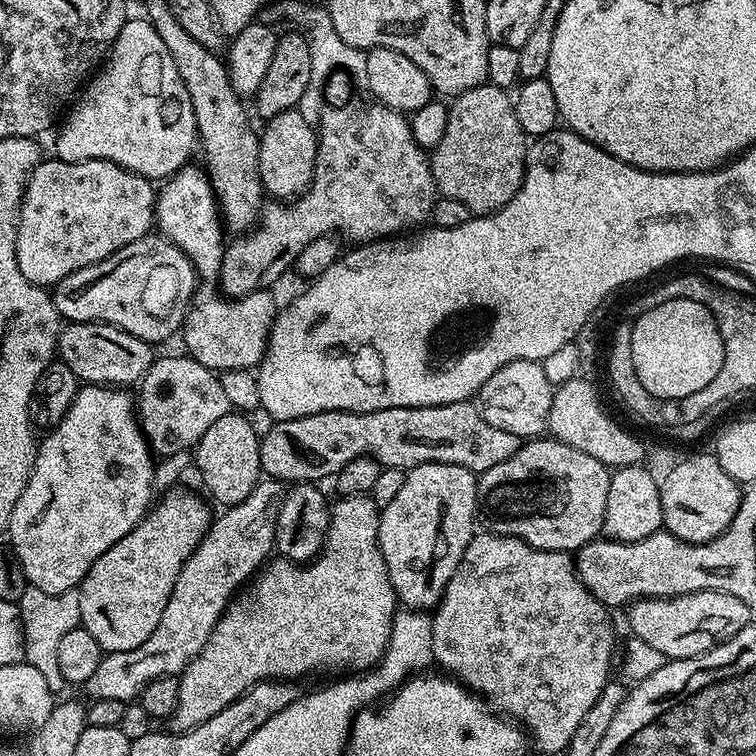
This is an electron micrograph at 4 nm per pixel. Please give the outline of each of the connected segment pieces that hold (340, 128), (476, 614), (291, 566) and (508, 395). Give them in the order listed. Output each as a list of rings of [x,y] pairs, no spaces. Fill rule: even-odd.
[[[337,70],[329,75],[327,87],[324,89],[324,99],[328,105],[323,107],[320,112],[318,123],[318,139],[316,142],[316,169],[312,175],[312,183],[308,185],[307,192],[298,196],[295,202],[268,202],[260,209],[259,227],[255,230],[249,230],[243,234],[237,235],[236,240],[227,245],[224,249],[224,257],[222,258],[222,266],[220,267],[220,278],[218,288],[223,295],[229,298],[237,296],[245,296],[246,294],[254,294],[255,292],[263,292],[271,289],[272,283],[283,274],[284,271],[291,269],[295,265],[298,254],[302,254],[302,250],[310,242],[314,242],[318,238],[335,234],[337,237],[343,238],[345,241],[356,240],[357,245],[367,244],[374,240],[383,240],[385,238],[395,237],[397,234],[407,233],[409,230],[415,229],[417,226],[423,225],[425,221],[432,215],[432,206],[437,199],[438,193],[436,183],[432,181],[432,165],[429,157],[426,155],[425,149],[418,146],[418,142],[412,133],[412,126],[409,117],[402,112],[395,112],[392,108],[379,102],[368,102],[368,105],[362,104],[340,104],[352,92],[354,80],[348,72]]]
[[[480,530],[472,537],[466,546],[466,554],[462,554],[462,562],[458,562],[458,570],[454,570],[454,578],[446,586],[439,604],[431,613],[432,637],[434,638],[433,661],[441,664],[443,671],[454,680],[459,680],[469,692],[483,698],[488,707],[499,715],[521,725],[530,737],[531,743],[540,752],[560,752],[567,749],[570,738],[574,738],[574,730],[578,730],[578,722],[586,718],[586,712],[594,702],[598,702],[598,694],[610,683],[608,671],[612,668],[612,647],[616,644],[616,636],[612,633],[612,620],[609,609],[604,607],[588,587],[580,581],[576,573],[575,559],[567,552],[551,552],[538,550],[526,542],[513,536],[499,536],[497,532]]]
[[[371,495],[367,496],[340,496],[339,499],[331,505],[330,519],[328,522],[328,533],[324,539],[324,545],[320,547],[320,552],[316,559],[309,560],[307,564],[295,564],[293,560],[283,558],[272,558],[267,561],[257,571],[254,579],[229,603],[220,621],[214,626],[206,646],[193,658],[192,661],[184,667],[178,679],[178,706],[172,711],[170,717],[171,727],[176,732],[189,732],[192,728],[202,726],[214,714],[221,712],[226,706],[233,704],[236,699],[249,692],[258,682],[263,680],[295,680],[299,681],[300,676],[308,676],[311,672],[336,672],[340,674],[347,673],[349,670],[368,670],[379,664],[380,659],[384,657],[386,646],[390,642],[392,633],[392,623],[398,611],[398,601],[396,591],[390,582],[390,574],[386,570],[386,562],[382,558],[382,550],[378,546],[378,522],[380,521],[380,509],[373,502]]]
[[[511,360],[480,387],[478,407],[490,426],[498,426],[498,430],[506,430],[521,438],[540,438],[548,426],[553,391],[554,386],[550,378],[546,378],[541,361]]]

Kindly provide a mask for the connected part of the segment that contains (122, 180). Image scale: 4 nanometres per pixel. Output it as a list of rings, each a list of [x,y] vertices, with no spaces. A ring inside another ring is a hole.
[[[41,159],[28,176],[24,197],[20,200],[20,214],[16,221],[18,270],[22,270],[26,282],[51,289],[62,278],[66,278],[66,274],[74,274],[74,270],[82,270],[82,266],[94,266],[94,262],[110,258],[110,254],[122,250],[122,246],[130,246],[130,242],[138,242],[138,238],[153,231],[156,194],[153,181],[112,161]]]

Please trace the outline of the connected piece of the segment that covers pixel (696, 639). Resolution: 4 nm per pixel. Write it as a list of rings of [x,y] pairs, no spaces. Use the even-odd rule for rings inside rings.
[[[695,592],[666,598],[633,600],[627,605],[627,612],[628,632],[658,650],[668,660],[694,658],[708,652],[738,634],[738,630],[754,620],[754,614],[746,602],[742,602],[742,598],[734,598],[734,594],[725,592]]]

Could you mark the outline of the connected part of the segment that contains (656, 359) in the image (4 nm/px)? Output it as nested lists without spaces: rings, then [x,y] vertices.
[[[666,298],[661,304],[655,304],[640,316],[631,321],[632,353],[634,354],[634,370],[638,374],[638,382],[663,400],[681,400],[690,394],[698,394],[710,382],[714,382],[714,374],[722,370],[724,361],[724,343],[722,334],[716,325],[716,315],[697,300],[686,298]]]

